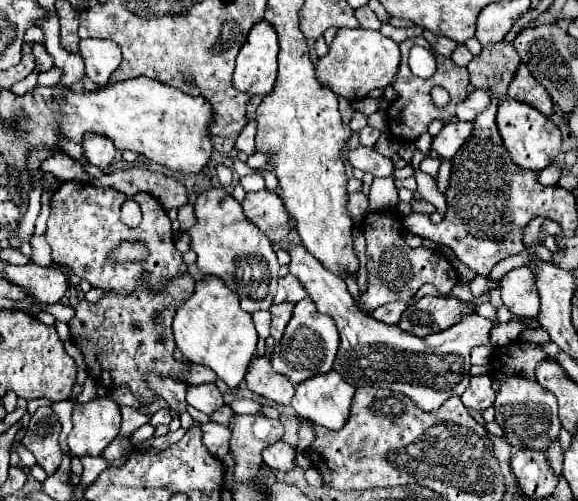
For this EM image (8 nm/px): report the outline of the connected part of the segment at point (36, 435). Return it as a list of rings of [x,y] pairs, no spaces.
[[[46,405],[38,407],[36,413],[32,415],[24,435],[24,445],[32,451],[38,465],[48,475],[52,475],[62,461],[62,453],[58,447],[58,435],[60,433],[61,426],[56,413],[52,407]]]

